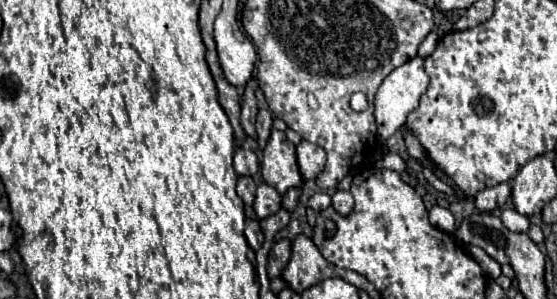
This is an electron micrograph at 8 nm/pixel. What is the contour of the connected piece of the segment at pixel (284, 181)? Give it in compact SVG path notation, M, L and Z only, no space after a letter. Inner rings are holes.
M272 130L272 136L264 148L262 158L264 182L286 194L290 188L302 188L304 180L296 162L296 146L286 138L284 132Z

